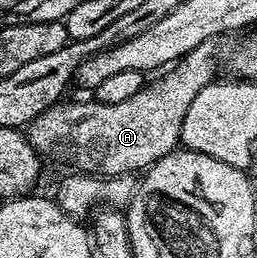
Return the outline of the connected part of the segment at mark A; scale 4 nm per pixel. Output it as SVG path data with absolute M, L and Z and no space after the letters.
M224 37L203 40L191 52L187 52L172 68L166 69L160 76L150 81L131 100L122 100L120 104L103 104L96 100L90 102L69 102L62 100L56 106L47 108L27 127L29 143L37 149L38 154L48 156L52 150L60 146L69 146L69 158L74 162L78 171L87 174L99 174L103 178L110 178L119 174L136 175L149 169L153 163L163 156L178 149L183 128L183 116L187 116L187 108L191 108L191 100L203 92L203 88L218 75L217 65L225 58L229 46Z

